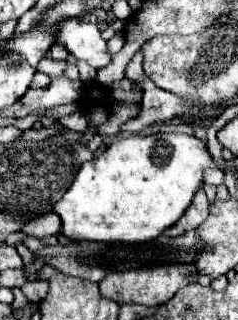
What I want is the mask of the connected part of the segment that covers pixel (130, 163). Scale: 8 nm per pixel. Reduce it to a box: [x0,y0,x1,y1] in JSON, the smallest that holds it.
[53,132,215,242]

